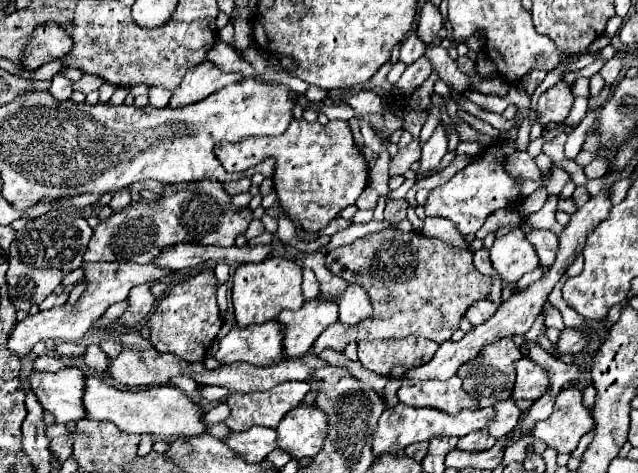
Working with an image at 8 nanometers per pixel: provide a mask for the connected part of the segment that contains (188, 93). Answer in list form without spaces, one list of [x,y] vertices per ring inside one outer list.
[[[206,60],[186,72],[182,84],[174,90],[174,94],[170,98],[170,106],[180,108],[180,106],[200,102],[206,96],[210,96],[212,92],[216,92],[228,84],[242,82],[242,80],[244,80],[244,76],[240,72],[222,72],[214,62]]]

